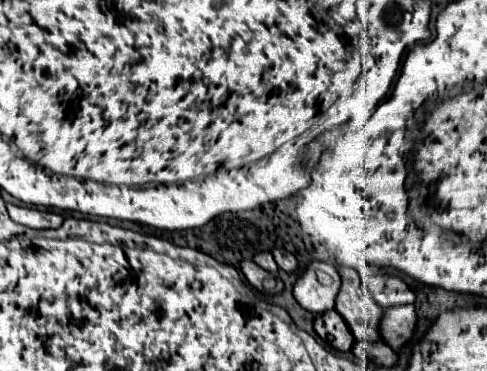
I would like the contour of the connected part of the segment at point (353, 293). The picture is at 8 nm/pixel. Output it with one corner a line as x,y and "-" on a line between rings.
341,267
341,293
337,295
337,313
347,321
351,327
353,335
359,341
381,341
381,319
383,319
383,309
375,303
373,295
363,287
359,275
349,269

